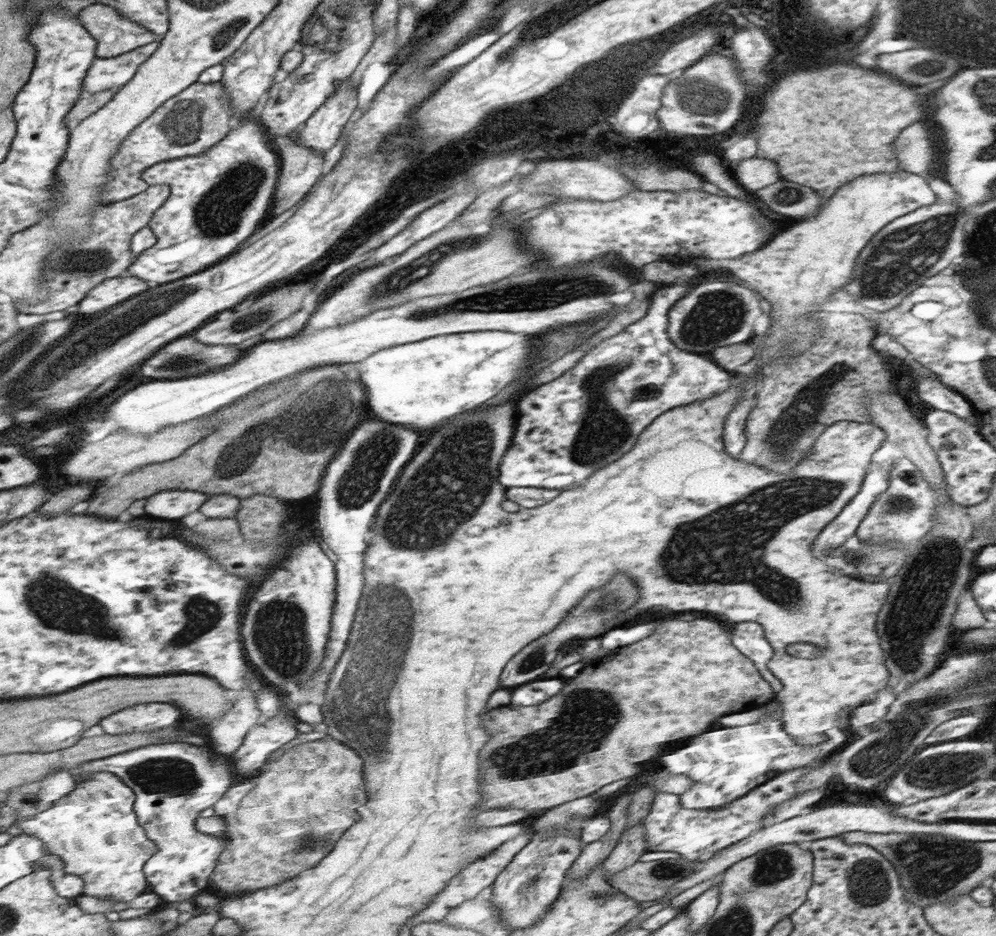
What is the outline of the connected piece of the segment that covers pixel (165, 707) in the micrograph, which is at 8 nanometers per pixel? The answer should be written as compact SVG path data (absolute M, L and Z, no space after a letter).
M142 704L126 708L110 718L102 720L108 734L132 734L132 732L154 732L174 726L182 718L182 710L174 704Z

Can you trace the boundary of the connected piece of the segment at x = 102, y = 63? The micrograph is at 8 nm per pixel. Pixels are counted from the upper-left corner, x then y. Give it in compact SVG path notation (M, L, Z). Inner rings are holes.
M161 42L134 50L132 53L122 54L114 58L98 57L94 66L86 77L83 96L98 94L106 90L121 91L137 76L141 66L150 60L161 49Z

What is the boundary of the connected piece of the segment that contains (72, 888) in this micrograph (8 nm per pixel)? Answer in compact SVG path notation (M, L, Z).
M47 854L38 862L38 865L53 871L53 884L65 902L77 900L86 894L85 879L76 874L69 874L67 871L67 863L61 856Z

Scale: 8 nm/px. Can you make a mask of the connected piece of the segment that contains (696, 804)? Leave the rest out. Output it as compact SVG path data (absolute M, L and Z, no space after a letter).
M764 707L764 715L756 722L730 728L718 728L710 734L700 734L688 742L688 748L676 748L670 752L660 752L664 768L672 774L685 774L694 783L680 794L680 805L688 809L716 809L728 802L736 801L750 790L771 781L785 771L800 767L816 767L828 758L828 754L846 742L846 734L835 728L826 741L818 745L800 745L782 726L782 708Z

